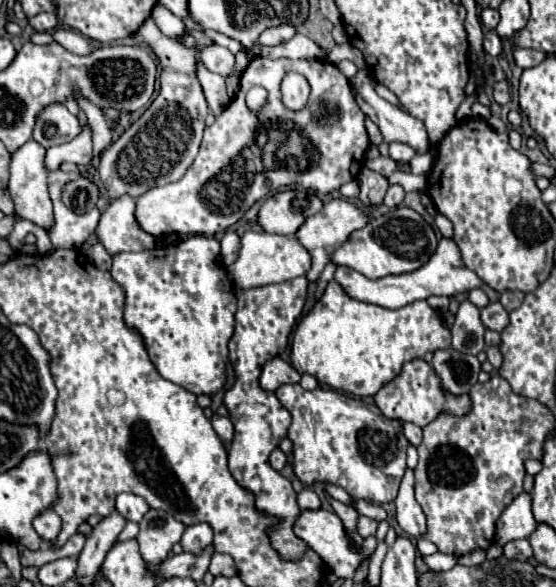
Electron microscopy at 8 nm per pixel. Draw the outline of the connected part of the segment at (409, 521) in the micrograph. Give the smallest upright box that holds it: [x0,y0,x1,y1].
[395,469,425,537]

